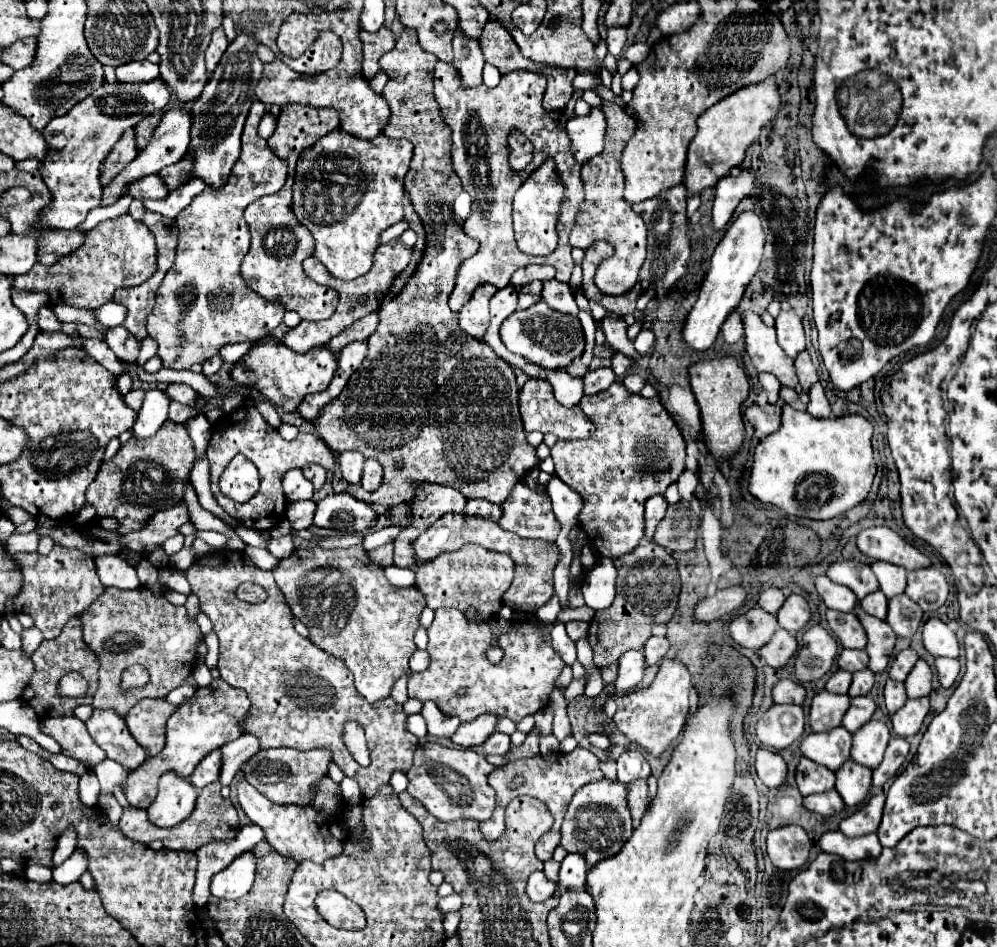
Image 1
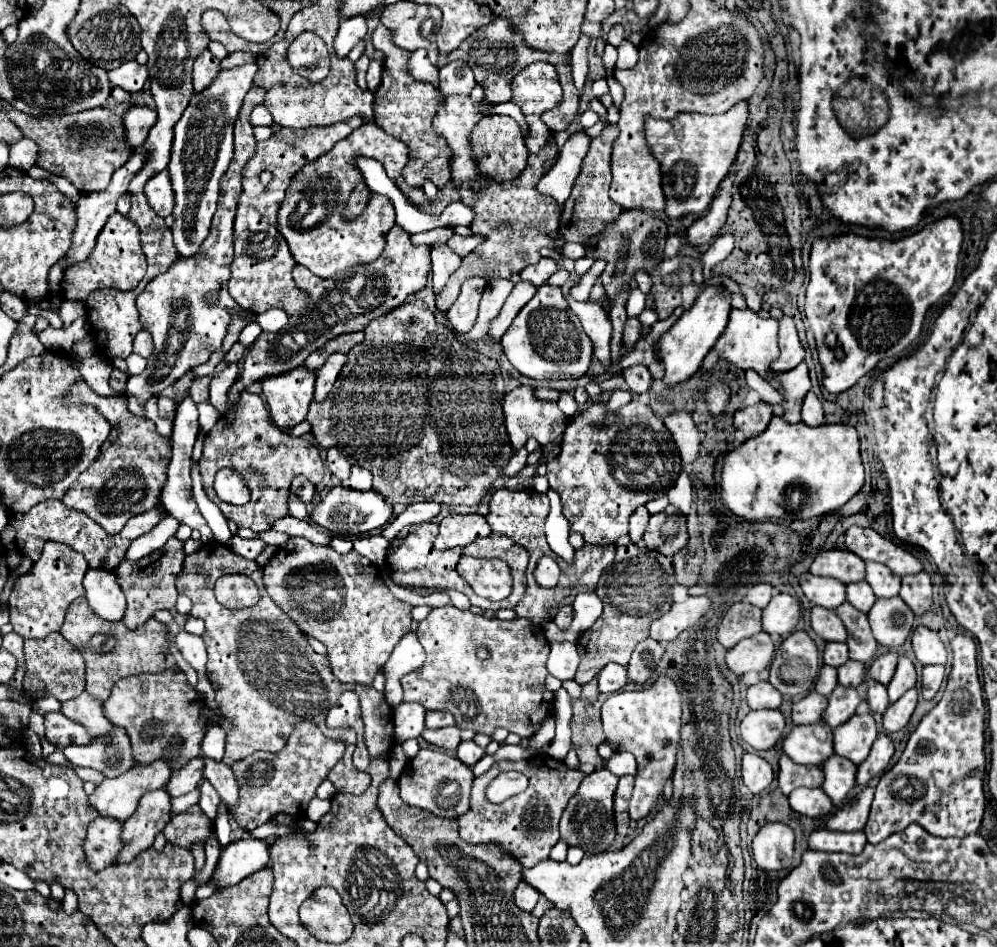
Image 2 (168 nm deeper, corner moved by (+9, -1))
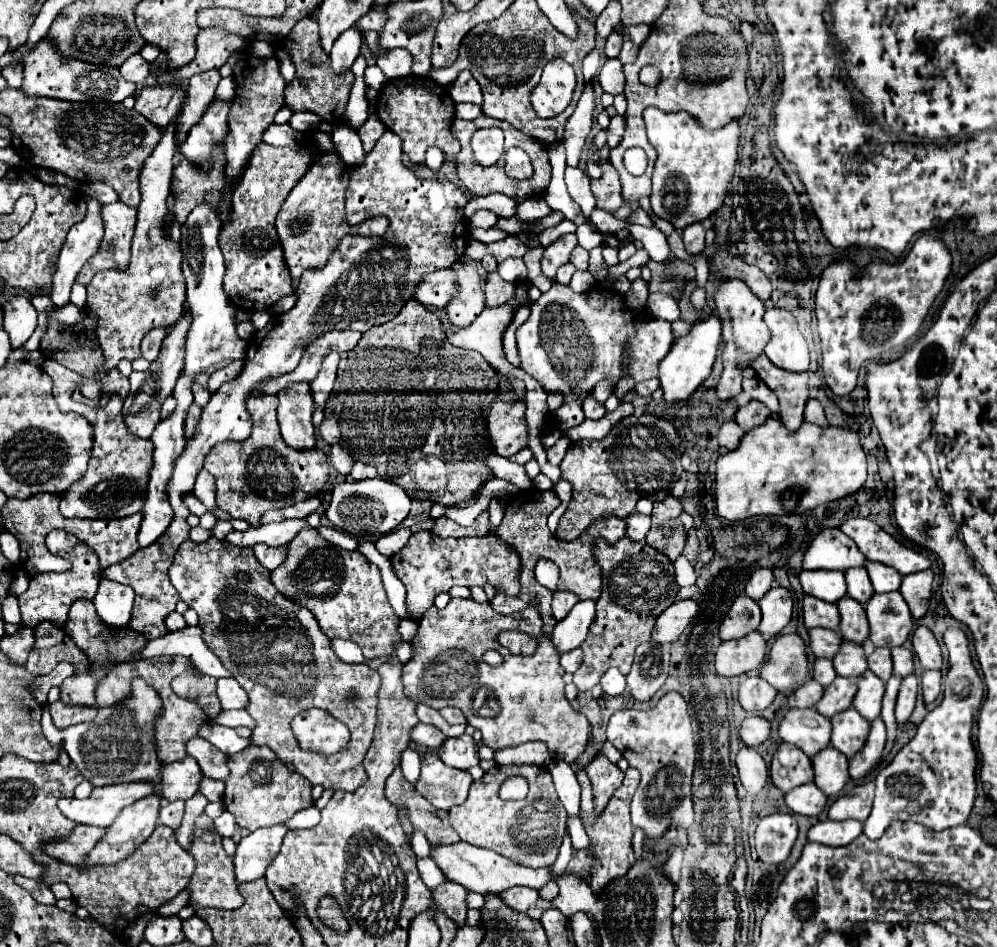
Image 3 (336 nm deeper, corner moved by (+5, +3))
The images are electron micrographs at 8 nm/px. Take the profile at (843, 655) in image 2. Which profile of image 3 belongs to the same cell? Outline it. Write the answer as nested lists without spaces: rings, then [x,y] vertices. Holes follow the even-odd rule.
[[[815,627],[815,629],[809,629],[807,633],[809,633],[809,647],[811,647],[815,657],[831,659],[839,651],[841,637],[835,631]]]

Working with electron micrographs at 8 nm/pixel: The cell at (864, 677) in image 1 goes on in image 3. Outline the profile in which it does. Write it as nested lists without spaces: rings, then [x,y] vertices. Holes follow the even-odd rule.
[[[843,639],[837,655],[833,657],[833,667],[841,677],[859,677],[867,671],[867,657],[863,645]]]

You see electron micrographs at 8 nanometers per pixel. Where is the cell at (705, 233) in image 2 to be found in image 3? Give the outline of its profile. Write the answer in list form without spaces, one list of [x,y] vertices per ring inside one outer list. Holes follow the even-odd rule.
[[[695,223],[695,225],[689,225],[687,229],[683,229],[683,243],[685,243],[685,251],[689,255],[699,255],[705,249],[703,223]]]

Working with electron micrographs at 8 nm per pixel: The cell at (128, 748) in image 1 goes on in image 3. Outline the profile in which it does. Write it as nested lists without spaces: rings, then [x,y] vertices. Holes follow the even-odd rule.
[[[79,673],[67,677],[61,683],[61,701],[69,705],[95,705],[95,685],[97,681],[91,673]]]

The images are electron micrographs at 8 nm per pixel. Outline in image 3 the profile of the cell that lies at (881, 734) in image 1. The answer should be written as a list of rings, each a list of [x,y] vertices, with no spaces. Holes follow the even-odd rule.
[[[853,707],[841,711],[841,713],[835,713],[831,717],[831,725],[833,725],[833,733],[831,733],[831,745],[845,753],[847,757],[853,757],[863,741],[867,739],[867,729],[869,729],[869,721],[863,719],[859,715],[859,711],[855,711]]]

